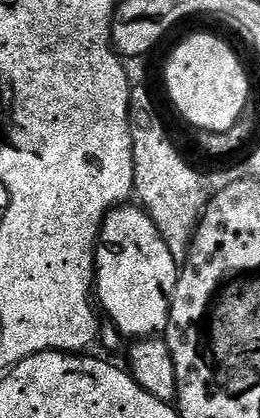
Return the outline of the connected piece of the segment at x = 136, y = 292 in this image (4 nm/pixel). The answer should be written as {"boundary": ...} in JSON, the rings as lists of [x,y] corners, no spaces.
{"boundary":[[[126,203],[110,209],[97,238],[95,297],[103,313],[105,308],[104,316],[119,327],[122,337],[144,339],[164,334],[178,272],[178,258],[171,255],[159,227],[144,208]]]}

